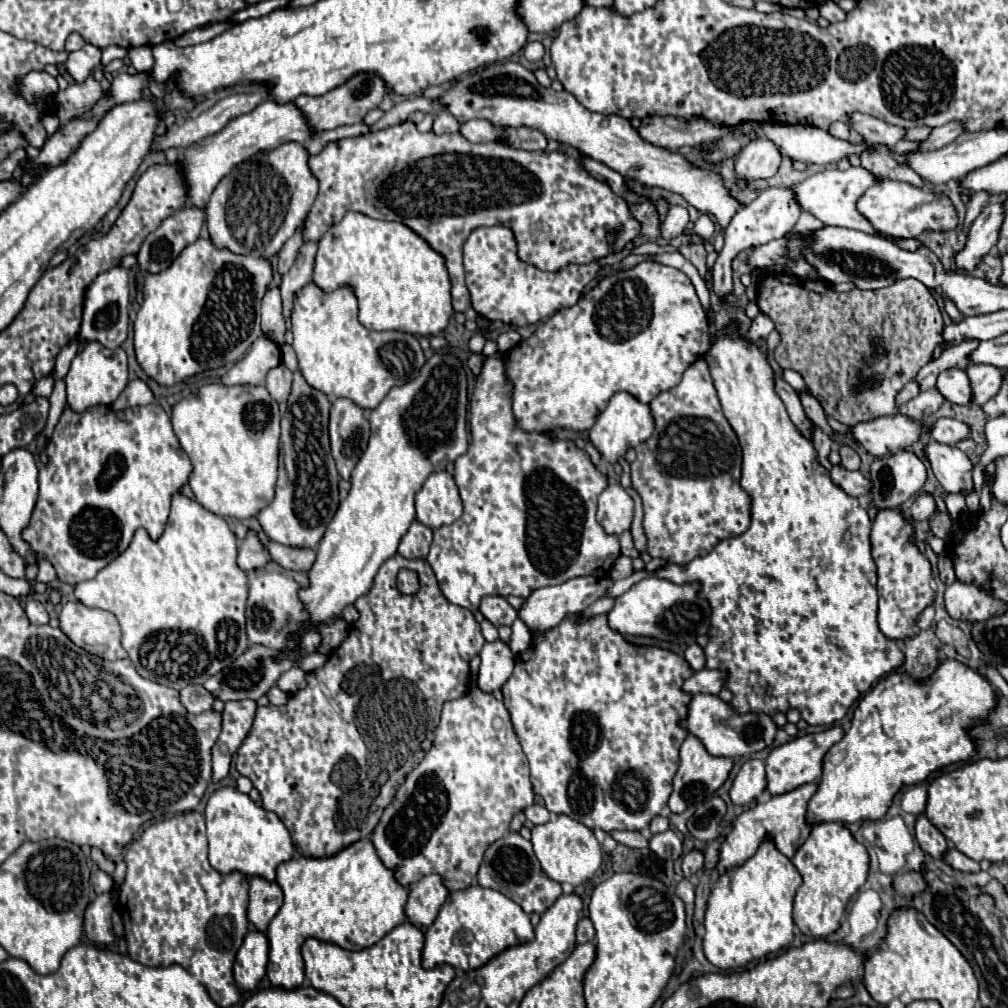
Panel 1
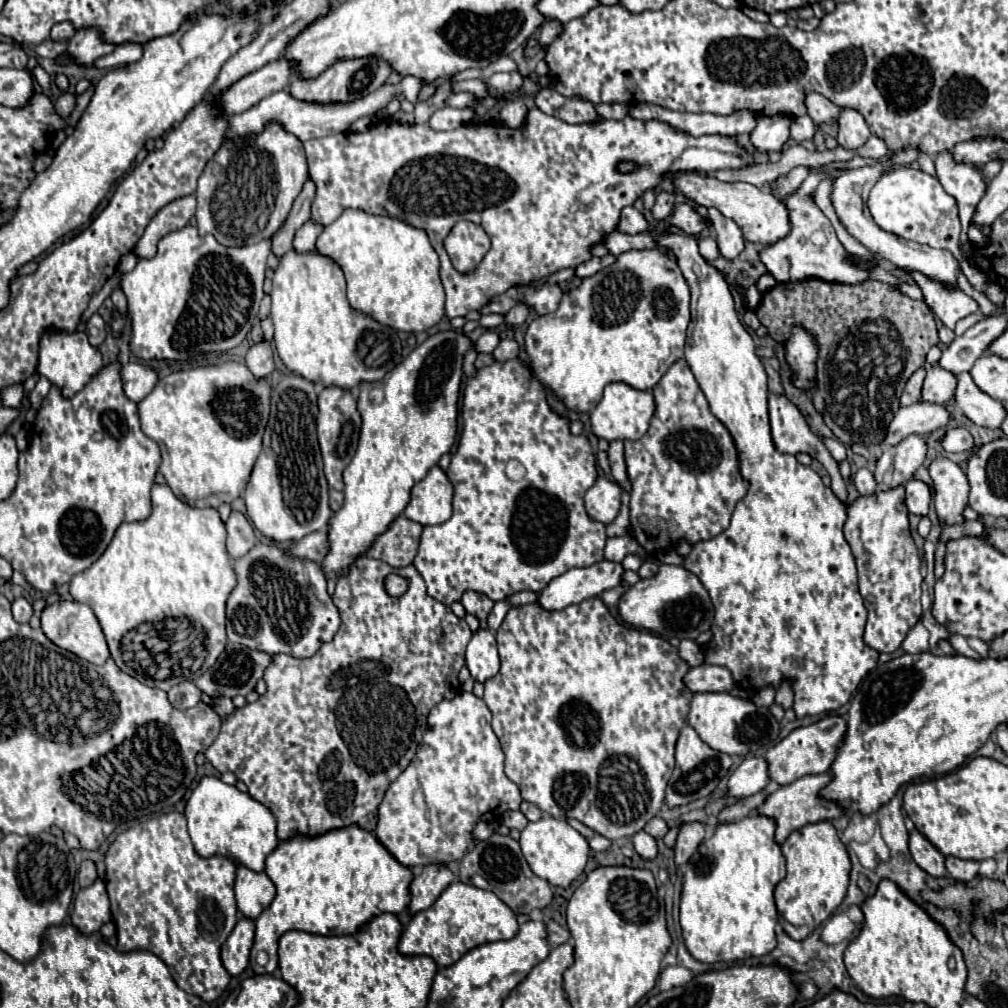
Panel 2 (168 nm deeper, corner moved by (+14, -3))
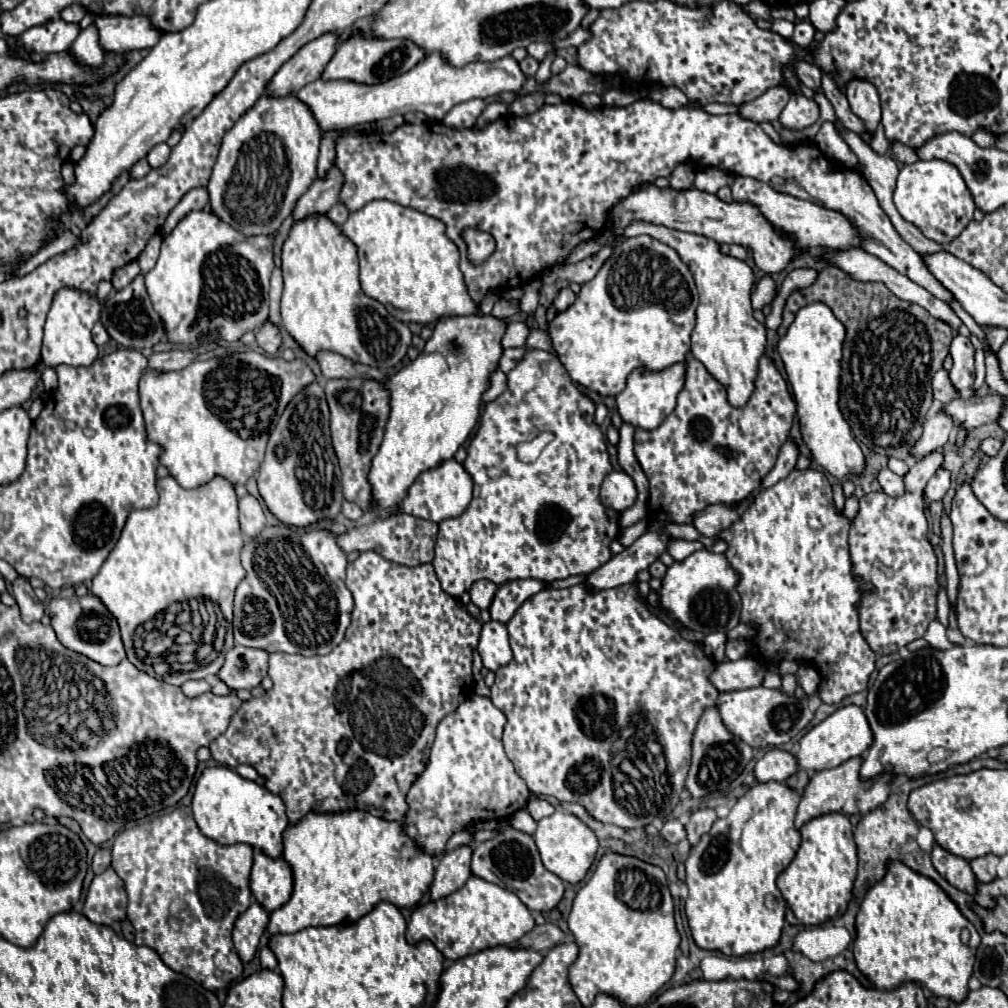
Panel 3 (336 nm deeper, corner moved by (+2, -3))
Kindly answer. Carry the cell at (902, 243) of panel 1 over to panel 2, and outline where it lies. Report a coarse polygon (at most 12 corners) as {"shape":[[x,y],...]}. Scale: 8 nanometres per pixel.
{"shape":[[918,146],[834,178],[830,202],[862,246],[908,270],[956,286],[948,250],[878,228],[868,192],[890,166],[908,166]]}

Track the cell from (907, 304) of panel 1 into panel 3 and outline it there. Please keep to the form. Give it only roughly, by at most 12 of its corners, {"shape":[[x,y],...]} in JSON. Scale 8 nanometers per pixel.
{"shape":[[836,266],[794,290],[846,326],[840,408],[910,458],[954,330]]}

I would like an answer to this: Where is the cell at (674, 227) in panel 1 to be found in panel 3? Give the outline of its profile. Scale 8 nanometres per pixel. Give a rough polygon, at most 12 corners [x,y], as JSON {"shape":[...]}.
{"shape":[[682,162],[670,176],[670,186],[686,190],[694,186],[696,164]]}

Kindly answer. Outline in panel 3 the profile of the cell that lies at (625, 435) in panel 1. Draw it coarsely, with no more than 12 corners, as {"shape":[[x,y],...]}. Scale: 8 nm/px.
{"shape":[[686,362],[634,370],[616,406],[622,420],[658,428],[674,410]]}

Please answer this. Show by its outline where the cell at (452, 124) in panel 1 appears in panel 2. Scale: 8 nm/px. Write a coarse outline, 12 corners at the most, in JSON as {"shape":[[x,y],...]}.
{"shape":[[436,110],[432,130],[454,130],[474,118],[472,110]]}

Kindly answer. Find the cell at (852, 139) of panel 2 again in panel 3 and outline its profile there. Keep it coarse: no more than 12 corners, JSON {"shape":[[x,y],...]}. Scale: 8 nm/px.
{"shape":[[852,78],[846,98],[852,112],[874,132],[880,100],[872,82]]}

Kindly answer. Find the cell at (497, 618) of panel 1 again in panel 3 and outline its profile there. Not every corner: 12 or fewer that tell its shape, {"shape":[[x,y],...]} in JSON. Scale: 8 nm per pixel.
{"shape":[[474,582],[470,600],[478,608],[490,608],[494,582]]}

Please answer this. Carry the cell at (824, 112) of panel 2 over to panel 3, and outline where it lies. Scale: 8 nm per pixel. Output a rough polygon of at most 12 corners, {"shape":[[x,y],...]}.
{"shape":[[794,58],[798,80],[812,90],[820,88],[822,72],[810,62]]}

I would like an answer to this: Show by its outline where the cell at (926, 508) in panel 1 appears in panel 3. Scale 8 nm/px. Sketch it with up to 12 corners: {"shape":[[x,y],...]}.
{"shape":[[946,468],[928,480],[924,496],[928,502],[942,500],[950,488]]}

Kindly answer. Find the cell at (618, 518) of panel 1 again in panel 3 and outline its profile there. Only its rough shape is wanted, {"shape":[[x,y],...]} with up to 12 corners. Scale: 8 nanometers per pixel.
{"shape":[[622,470],[602,482],[600,500],[616,512],[636,502],[634,480]]}

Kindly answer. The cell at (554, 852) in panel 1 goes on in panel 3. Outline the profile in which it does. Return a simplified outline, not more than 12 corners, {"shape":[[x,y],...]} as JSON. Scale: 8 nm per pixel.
{"shape":[[556,810],[534,840],[544,866],[578,884],[598,850],[596,834]]}

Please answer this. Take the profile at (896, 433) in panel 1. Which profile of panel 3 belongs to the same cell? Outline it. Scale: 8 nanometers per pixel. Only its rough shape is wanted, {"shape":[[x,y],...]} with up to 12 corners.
{"shape":[[1004,396],[958,398],[944,406],[974,430],[1002,416]]}

